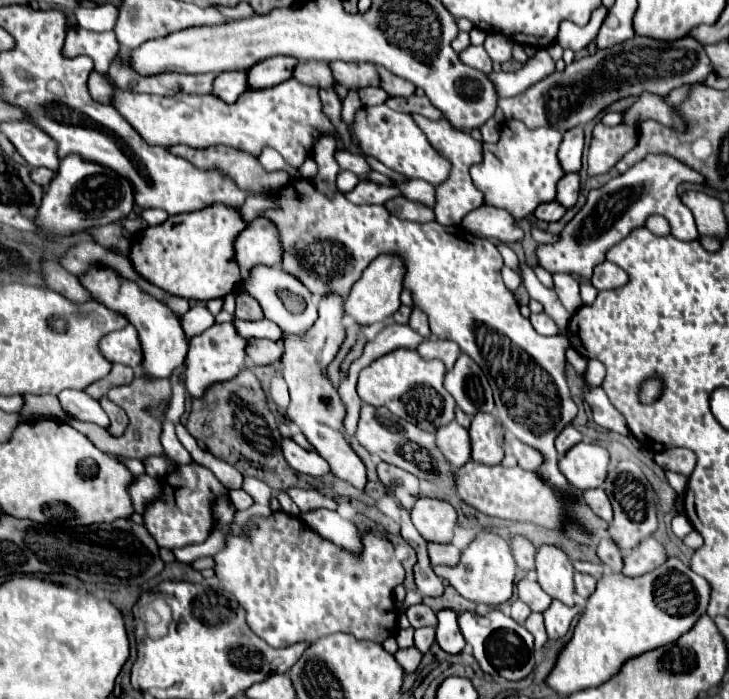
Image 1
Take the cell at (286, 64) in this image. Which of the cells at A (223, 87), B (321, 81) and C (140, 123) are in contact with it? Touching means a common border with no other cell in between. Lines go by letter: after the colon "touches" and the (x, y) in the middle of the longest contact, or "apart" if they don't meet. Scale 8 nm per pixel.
A: touches (246, 80)
B: touches (294, 68)
C: touches (269, 87)

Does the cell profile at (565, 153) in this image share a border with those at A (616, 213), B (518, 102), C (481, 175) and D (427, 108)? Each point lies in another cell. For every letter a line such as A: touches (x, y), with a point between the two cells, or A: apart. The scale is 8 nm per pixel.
A: apart
B: touches (572, 127)
C: touches (557, 154)
D: apart

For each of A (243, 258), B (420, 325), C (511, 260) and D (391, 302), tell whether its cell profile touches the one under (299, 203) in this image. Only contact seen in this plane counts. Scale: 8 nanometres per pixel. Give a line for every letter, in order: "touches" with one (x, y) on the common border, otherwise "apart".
A: touches (277, 236)
B: touches (428, 318)
C: touches (500, 254)
D: touches (358, 280)

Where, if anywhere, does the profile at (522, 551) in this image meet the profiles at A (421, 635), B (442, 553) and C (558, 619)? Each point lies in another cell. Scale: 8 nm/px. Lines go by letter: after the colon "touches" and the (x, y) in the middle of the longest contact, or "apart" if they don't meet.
A: apart
B: apart
C: apart

